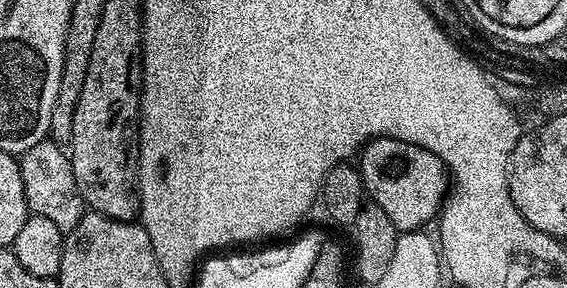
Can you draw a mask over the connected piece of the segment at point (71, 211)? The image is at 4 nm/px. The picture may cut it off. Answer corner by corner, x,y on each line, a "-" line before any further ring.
48,138
37,142
37,146
29,146
29,150
18,157
18,162
28,213
49,218
49,222
54,222
64,234
71,232
73,226
81,222
85,205
74,181
70,155

